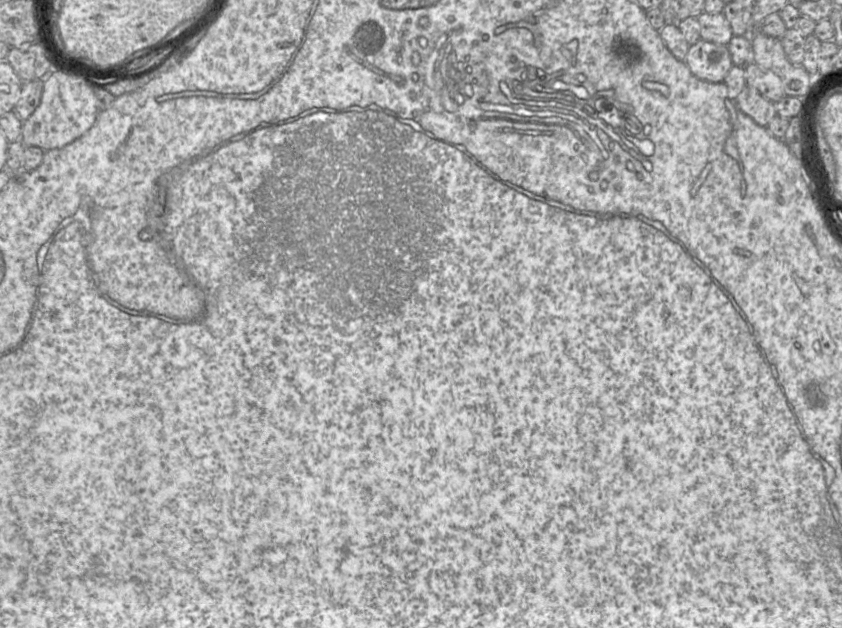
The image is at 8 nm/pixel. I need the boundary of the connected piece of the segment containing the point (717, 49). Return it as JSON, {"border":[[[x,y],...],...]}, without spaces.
{"border":[[[702,39],[690,45],[684,62],[697,78],[712,83],[723,82],[733,66],[727,45]]]}

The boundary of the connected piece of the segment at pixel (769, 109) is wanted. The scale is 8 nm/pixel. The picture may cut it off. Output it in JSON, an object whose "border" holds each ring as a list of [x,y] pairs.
{"border":[[[747,85],[734,102],[740,111],[761,127],[766,127],[776,116],[774,103],[765,99],[755,88]]]}

